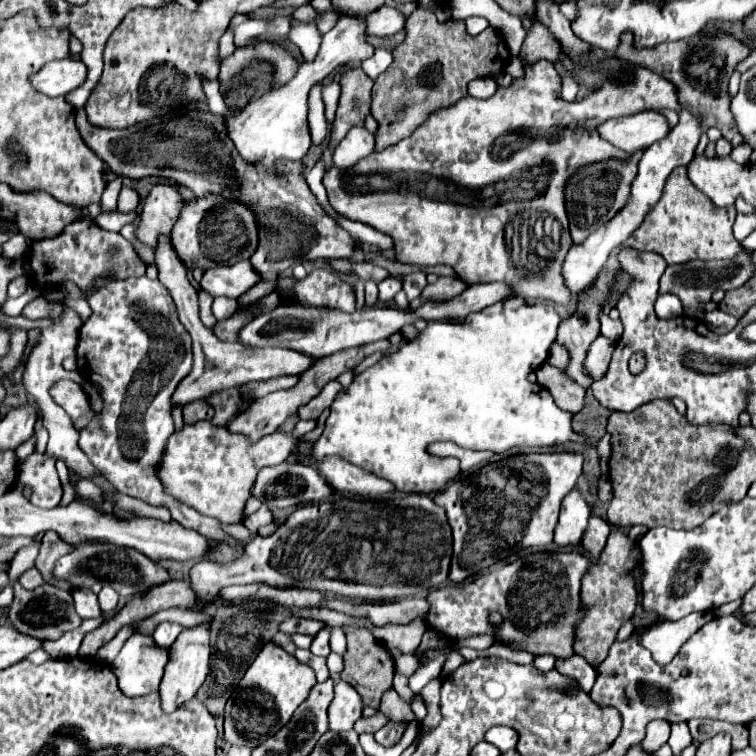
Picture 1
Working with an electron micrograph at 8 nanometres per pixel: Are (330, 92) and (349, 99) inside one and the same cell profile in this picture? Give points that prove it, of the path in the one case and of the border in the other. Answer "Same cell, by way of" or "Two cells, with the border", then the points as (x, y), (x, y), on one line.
Two cells, with the border (330, 132), (333, 130), (333, 121), (335, 120), (335, 113), (337, 110), (337, 105), (341, 94), (341, 86), (339, 82)

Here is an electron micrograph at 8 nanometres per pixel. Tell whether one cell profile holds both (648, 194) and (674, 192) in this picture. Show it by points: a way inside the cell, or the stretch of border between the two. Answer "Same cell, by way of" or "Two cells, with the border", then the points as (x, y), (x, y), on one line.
Two cells, with the border (634, 231), (645, 220), (646, 214), (658, 203), (658, 200), (661, 200), (666, 180), (669, 179), (669, 175), (674, 171), (674, 168), (686, 167)

